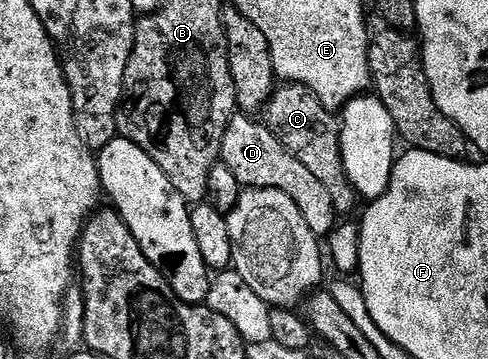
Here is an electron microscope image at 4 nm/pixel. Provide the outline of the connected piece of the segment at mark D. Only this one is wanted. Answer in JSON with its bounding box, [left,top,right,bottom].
[221,113,337,237]

